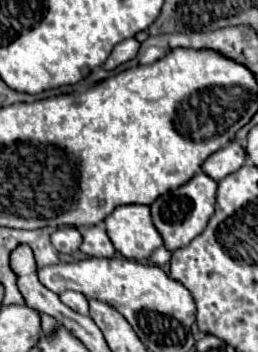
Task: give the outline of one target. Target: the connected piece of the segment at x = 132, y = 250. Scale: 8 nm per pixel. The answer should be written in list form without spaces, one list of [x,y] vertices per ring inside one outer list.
[[[118,206],[104,222],[116,252],[128,260],[148,260],[152,252],[164,244],[162,234],[158,234],[150,218],[148,206]]]

